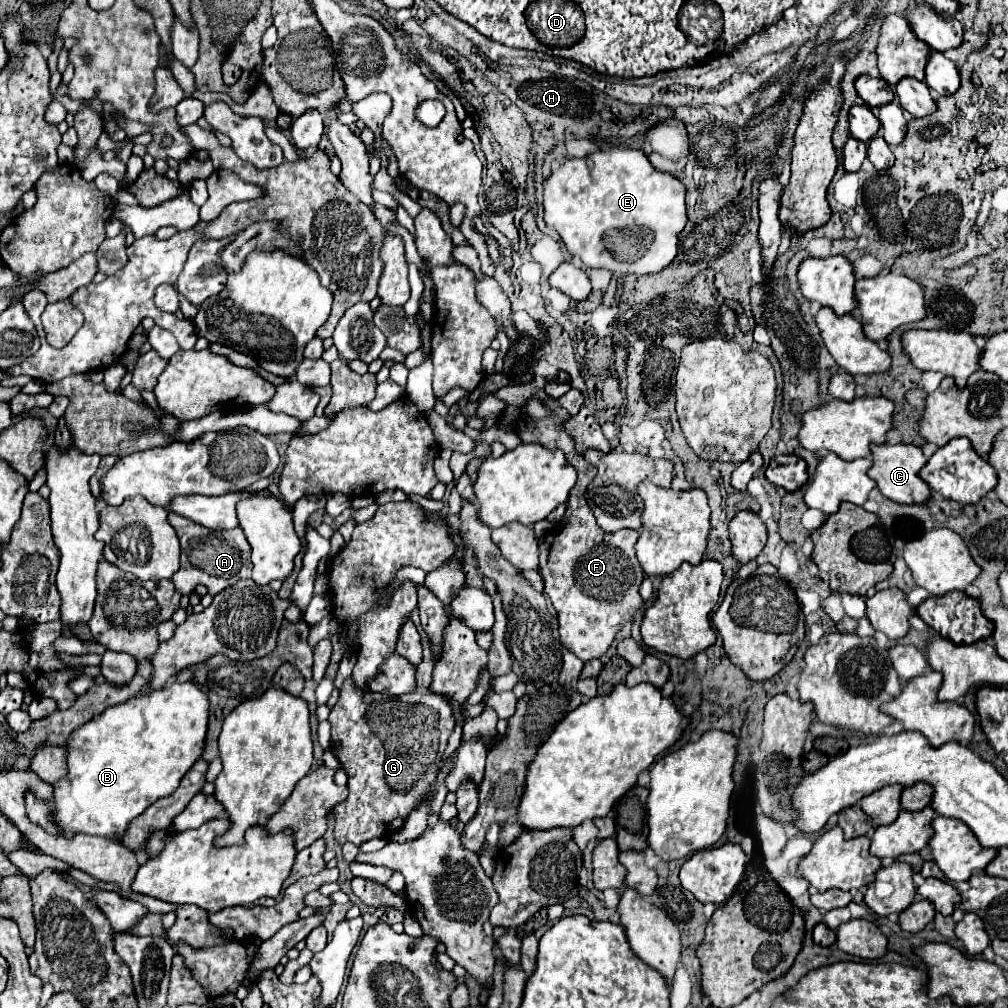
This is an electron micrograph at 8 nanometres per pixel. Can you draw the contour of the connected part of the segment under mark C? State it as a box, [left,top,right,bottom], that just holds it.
[868,444,930,504]

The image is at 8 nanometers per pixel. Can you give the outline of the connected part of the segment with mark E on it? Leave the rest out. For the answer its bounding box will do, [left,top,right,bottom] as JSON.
[544,146,688,276]

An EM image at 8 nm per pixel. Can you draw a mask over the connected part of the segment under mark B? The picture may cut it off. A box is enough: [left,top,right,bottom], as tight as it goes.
[26,682,210,842]

